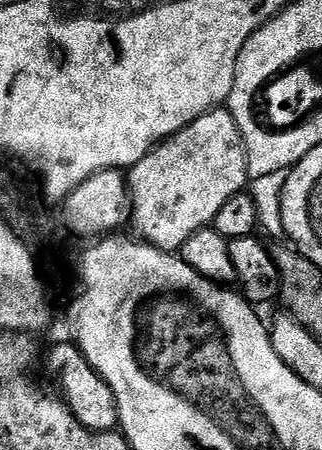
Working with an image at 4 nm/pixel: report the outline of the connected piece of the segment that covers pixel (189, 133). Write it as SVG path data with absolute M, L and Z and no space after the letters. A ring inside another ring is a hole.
M220 106L213 112L206 112L201 118L197 118L189 126L185 126L175 136L170 136L168 140L156 146L141 162L137 162L129 170L129 183L131 185L131 201L133 202L133 228L136 228L138 235L155 248L160 248L162 252L178 253L185 242L189 242L195 234L202 228L214 225L215 219L221 213L221 208L225 206L235 195L242 193L248 187L249 177L247 174L247 146L243 142L243 135L237 126L237 122L231 116L226 107Z

